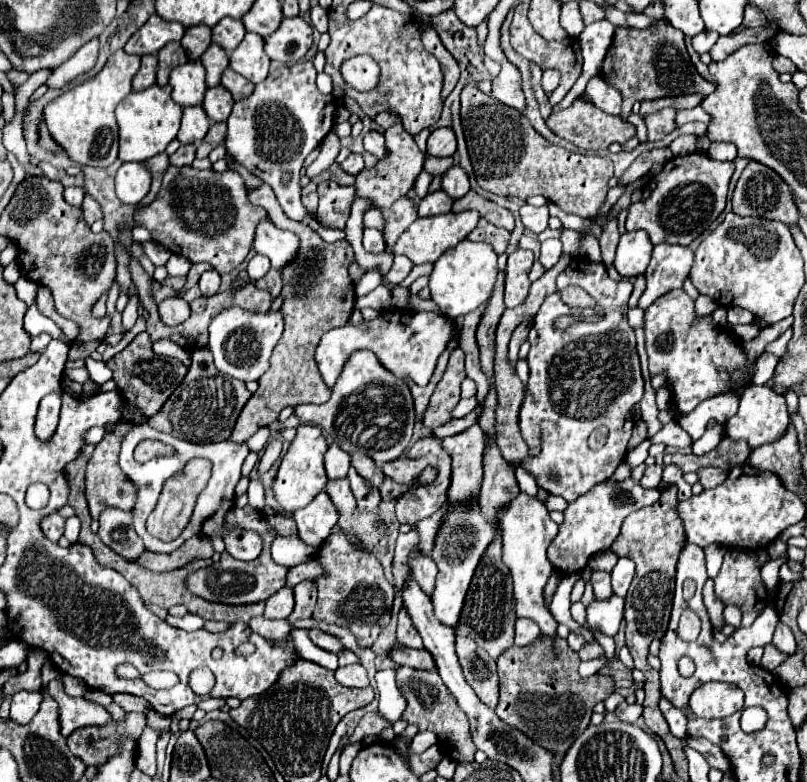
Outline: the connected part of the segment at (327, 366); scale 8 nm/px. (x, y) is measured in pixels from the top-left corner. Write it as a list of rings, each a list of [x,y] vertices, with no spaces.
[[[384,310],[374,320],[364,320],[362,324],[348,322],[340,328],[326,332],[316,348],[316,364],[320,368],[324,384],[332,390],[350,354],[354,350],[372,350],[378,362],[386,370],[390,370],[396,378],[402,378],[402,380],[410,378],[418,386],[426,386],[436,368],[436,360],[446,348],[452,334],[454,334],[452,324],[434,312]]]

